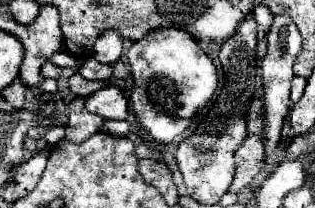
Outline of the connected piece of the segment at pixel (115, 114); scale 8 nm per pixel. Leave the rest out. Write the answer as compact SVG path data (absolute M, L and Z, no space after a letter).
M106 86L86 100L86 110L98 114L104 120L126 120L128 118L128 100L116 86Z

